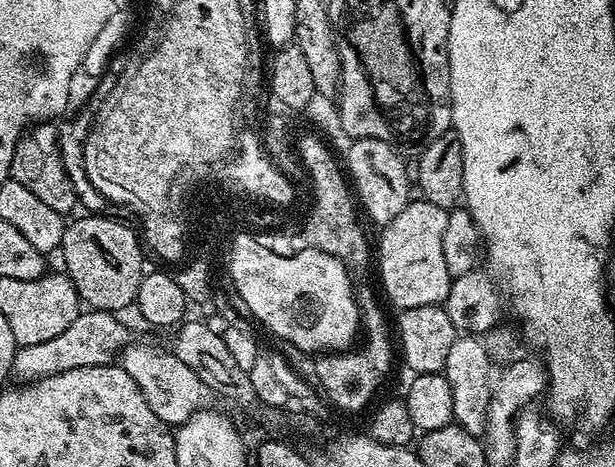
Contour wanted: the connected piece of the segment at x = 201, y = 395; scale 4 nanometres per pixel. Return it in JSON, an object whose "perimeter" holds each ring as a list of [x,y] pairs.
{"perimeter":[[[128,344],[121,353],[123,370],[133,375],[133,383],[141,387],[141,393],[149,407],[165,424],[178,427],[183,425],[194,413],[200,412],[209,396],[208,387],[171,351],[162,353],[149,345]]]}

